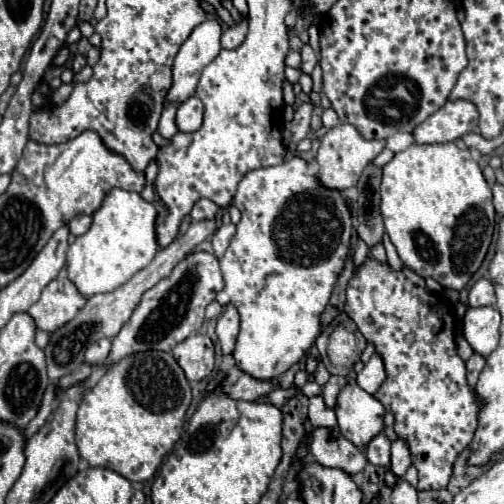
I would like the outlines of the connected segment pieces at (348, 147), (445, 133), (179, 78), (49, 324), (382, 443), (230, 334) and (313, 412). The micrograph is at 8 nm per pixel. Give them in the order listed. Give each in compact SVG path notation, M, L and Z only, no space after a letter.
M337 124L321 138L321 146L315 156L315 160L319 164L317 178L319 178L321 186L325 186L329 190L339 190L339 192L355 186L363 168L383 150L383 146L385 146L383 140L365 140L351 124Z
M449 100L443 108L431 114L415 130L415 142L435 144L435 142L453 142L469 132L477 132L479 116L477 106L469 100Z
M209 18L193 28L189 38L183 42L173 64L173 88L165 102L185 102L193 96L197 80L203 68L221 50L221 24L217 18Z
M61 274L47 284L41 298L27 310L27 314L33 318L37 330L55 332L65 326L83 308L83 304L85 298L77 288L73 288L73 282Z
M381 432L377 434L369 444L367 444L367 460L371 464L377 464L377 466L387 466L389 464L389 448L391 448L391 442L389 438Z
M227 304L217 320L217 336L225 354L233 352L233 344L239 332L239 312L235 304Z
M311 396L309 398L309 422L311 426L329 426L333 428L333 436L337 436L337 420L335 420L335 412L333 408L327 408L321 396Z

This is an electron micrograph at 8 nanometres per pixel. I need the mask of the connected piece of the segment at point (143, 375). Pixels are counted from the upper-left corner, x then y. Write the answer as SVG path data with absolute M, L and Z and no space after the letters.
M169 352L131 354L113 364L97 386L83 396L75 428L79 454L89 466L115 470L131 482L145 482L179 440L189 404L189 382Z

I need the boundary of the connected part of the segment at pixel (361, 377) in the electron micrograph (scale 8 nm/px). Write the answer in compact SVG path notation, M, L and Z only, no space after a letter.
M373 354L371 360L363 366L363 370L357 374L355 380L357 380L357 384L359 384L365 392L373 394L373 392L381 386L381 382L385 380L385 368L383 368L383 364L381 364L381 358L379 358L377 354Z

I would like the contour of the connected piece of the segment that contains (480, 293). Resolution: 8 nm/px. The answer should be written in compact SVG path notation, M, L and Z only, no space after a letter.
M479 278L471 292L469 292L469 306L493 306L495 304L495 288L491 284L491 280L487 278Z

